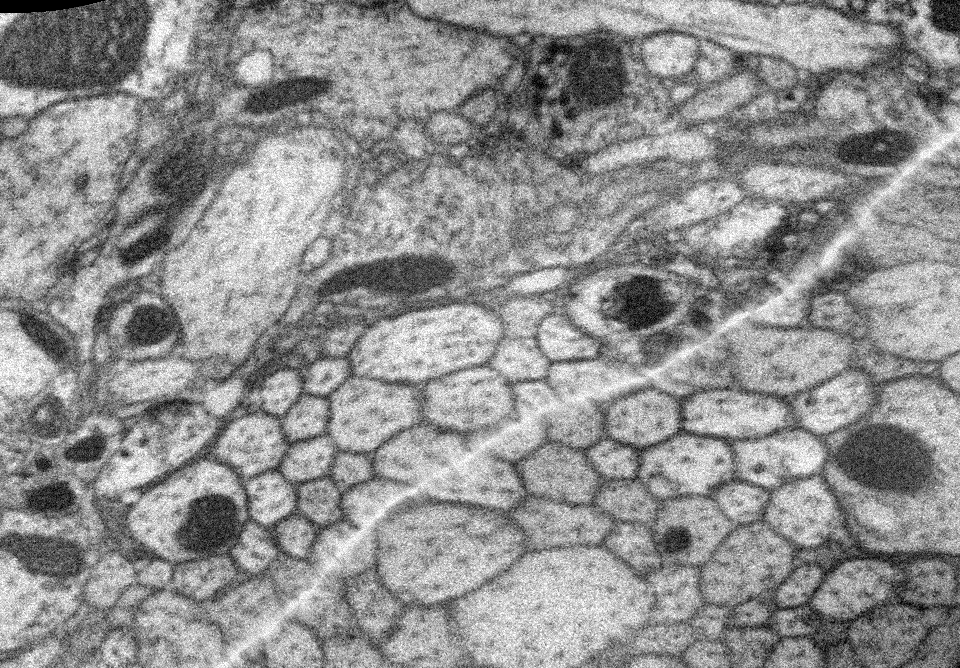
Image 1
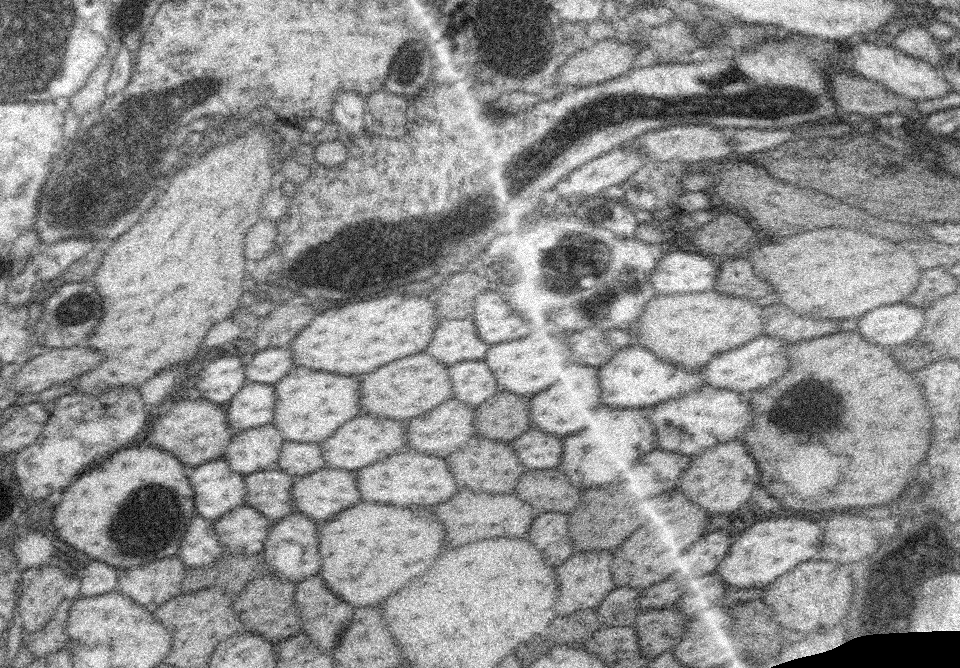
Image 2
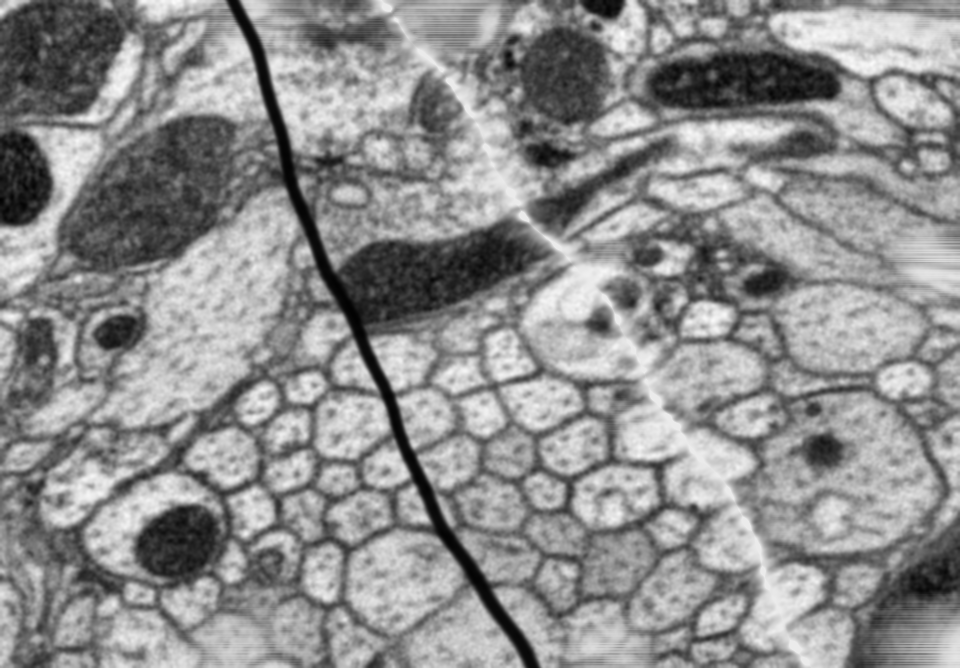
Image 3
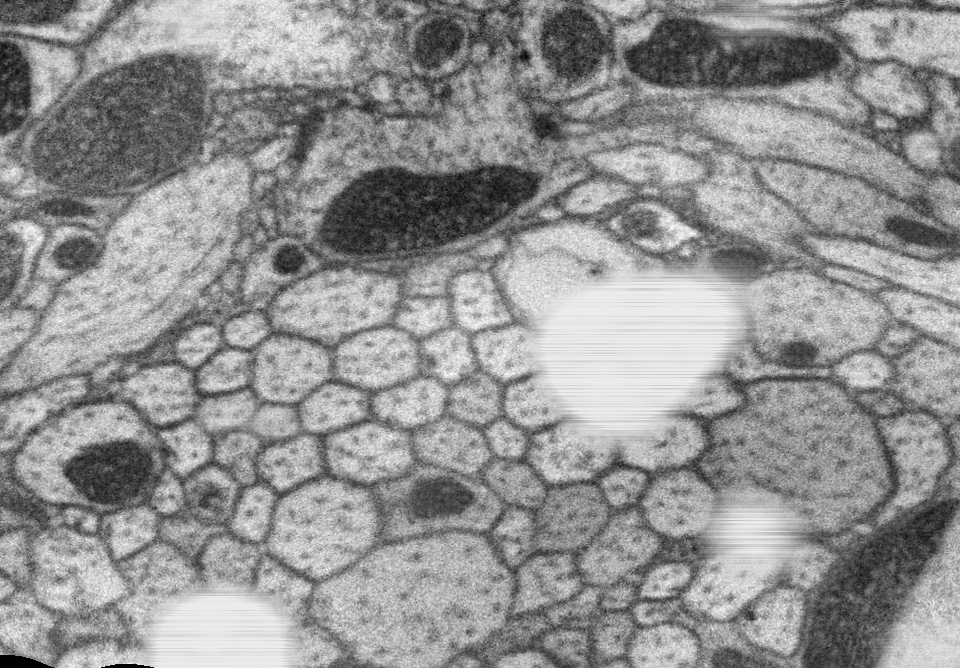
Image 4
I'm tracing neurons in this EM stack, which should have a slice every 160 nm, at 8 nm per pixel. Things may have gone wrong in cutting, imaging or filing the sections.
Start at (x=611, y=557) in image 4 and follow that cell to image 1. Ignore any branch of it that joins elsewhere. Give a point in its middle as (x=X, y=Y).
(x=756, y=558)

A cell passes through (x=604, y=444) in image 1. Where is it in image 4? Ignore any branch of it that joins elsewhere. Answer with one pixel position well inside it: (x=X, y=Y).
(x=509, y=442)

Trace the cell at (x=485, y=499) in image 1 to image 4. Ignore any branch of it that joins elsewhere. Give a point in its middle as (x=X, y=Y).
(x=367, y=453)

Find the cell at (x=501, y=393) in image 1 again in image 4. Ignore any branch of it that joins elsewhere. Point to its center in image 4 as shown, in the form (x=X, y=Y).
(x=377, y=359)

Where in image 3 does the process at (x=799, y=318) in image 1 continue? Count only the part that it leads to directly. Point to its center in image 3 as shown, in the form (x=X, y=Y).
(x=707, y=319)

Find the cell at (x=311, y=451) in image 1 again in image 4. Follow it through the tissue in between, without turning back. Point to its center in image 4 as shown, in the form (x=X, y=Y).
(x=222, y=414)

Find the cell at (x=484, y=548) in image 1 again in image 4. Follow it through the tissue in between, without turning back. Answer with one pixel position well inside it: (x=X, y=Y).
(x=330, y=523)

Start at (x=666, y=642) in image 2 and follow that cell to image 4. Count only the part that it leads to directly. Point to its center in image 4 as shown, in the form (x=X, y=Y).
(x=611, y=635)

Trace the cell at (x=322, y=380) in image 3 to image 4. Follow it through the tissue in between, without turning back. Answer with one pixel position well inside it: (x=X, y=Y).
(x=249, y=330)

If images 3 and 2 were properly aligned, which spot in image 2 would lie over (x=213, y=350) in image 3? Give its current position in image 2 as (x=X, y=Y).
(x=163, y=328)

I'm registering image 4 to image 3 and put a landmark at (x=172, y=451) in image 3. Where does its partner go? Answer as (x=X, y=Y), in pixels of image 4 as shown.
(x=124, y=381)

